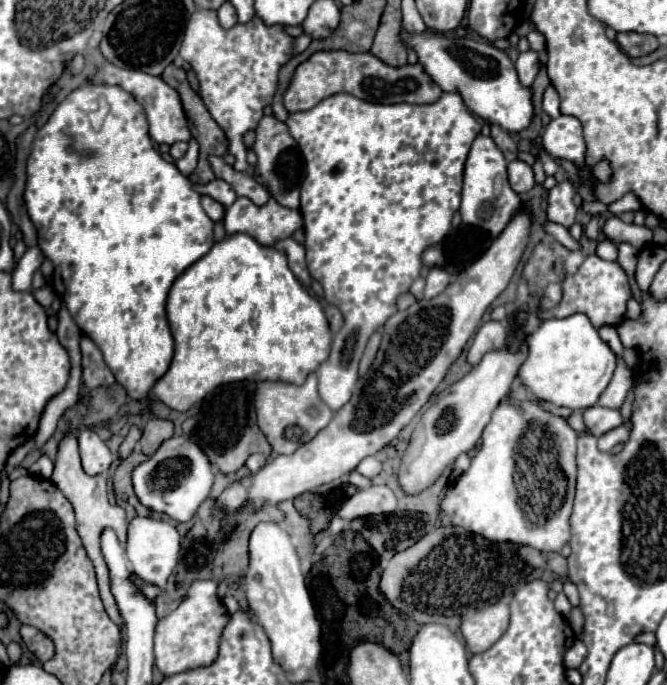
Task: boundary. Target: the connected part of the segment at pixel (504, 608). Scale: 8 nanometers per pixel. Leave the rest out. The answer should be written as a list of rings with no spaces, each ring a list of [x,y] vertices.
[[[508,602],[492,604],[484,610],[474,612],[462,622],[462,636],[472,654],[488,650],[508,628],[510,608]]]

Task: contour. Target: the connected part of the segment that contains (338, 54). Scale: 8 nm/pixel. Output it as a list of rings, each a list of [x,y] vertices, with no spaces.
[[[342,50],[332,52],[316,52],[310,56],[310,60],[302,62],[296,68],[296,74],[292,78],[290,88],[284,96],[284,106],[290,114],[310,110],[320,100],[348,92],[356,98],[362,98],[366,102],[378,102],[378,104],[396,104],[396,102],[408,102],[408,104],[432,104],[442,96],[442,88],[436,86],[430,76],[424,72],[420,64],[406,64],[402,68],[390,68],[382,64],[376,56],[370,52],[366,54],[350,54]]]

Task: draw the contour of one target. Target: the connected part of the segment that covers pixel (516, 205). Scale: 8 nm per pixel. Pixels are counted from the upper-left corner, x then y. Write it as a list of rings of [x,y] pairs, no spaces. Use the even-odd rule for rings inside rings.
[[[478,134],[472,142],[464,164],[464,186],[462,186],[462,204],[460,214],[462,222],[470,226],[480,226],[488,230],[492,236],[498,236],[502,228],[510,222],[514,212],[522,208],[522,198],[510,188],[508,174],[506,174],[506,160],[494,140],[490,136]]]

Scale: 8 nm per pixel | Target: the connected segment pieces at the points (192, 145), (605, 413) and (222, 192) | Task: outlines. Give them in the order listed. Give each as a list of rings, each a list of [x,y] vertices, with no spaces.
[[[191,138],[190,143],[188,143],[188,151],[186,154],[178,161],[175,162],[177,168],[184,175],[190,175],[196,168],[199,158],[199,145],[195,143],[196,140]]]
[[[592,406],[592,408],[584,410],[584,424],[586,424],[588,432],[598,438],[598,436],[606,434],[608,430],[620,426],[622,416],[620,416],[620,410],[616,410],[616,408]]]
[[[216,178],[216,180],[208,182],[206,186],[202,186],[200,192],[206,194],[206,196],[210,196],[212,200],[220,202],[222,206],[230,206],[230,204],[236,200],[236,192],[230,188],[230,184],[226,184],[226,182],[220,180],[220,178]]]

